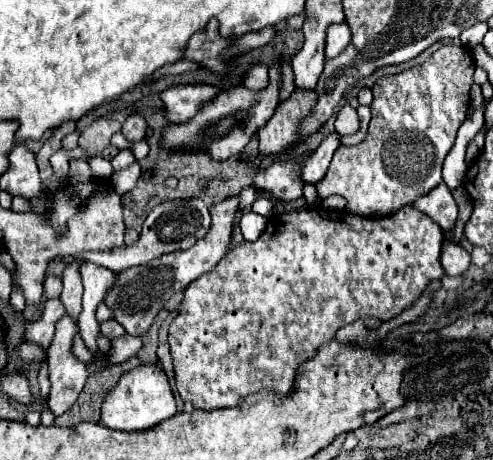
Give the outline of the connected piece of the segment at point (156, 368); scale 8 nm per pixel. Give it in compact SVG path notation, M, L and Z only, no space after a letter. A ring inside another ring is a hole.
M146 363L124 373L102 401L102 425L118 431L150 429L172 415L176 415L176 401L168 377L158 363Z

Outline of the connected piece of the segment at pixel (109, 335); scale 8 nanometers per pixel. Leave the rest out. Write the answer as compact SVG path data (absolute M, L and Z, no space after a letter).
M114 321L100 323L100 329L102 329L102 335L104 335L108 341L114 341L114 339L118 339L118 337L126 335L126 331L124 331L118 323L114 323Z

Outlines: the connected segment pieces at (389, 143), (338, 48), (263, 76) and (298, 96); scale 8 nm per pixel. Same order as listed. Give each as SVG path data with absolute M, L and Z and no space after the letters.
M444 45L428 61L422 65L414 65L402 73L386 75L378 79L372 87L374 101L372 121L368 127L368 135L358 145L342 145L336 149L328 173L320 183L316 183L316 191L320 199L330 195L342 195L346 199L346 211L354 215L392 215L400 207L414 203L418 197L430 193L434 187L442 183L442 163L448 151L454 145L456 131L466 119L470 107L470 89L474 75L474 59L470 49L462 45Z
M338 23L334 27L328 27L328 35L326 35L326 59L332 59L336 55L340 55L352 41L352 33L348 23Z
M254 63L242 77L242 87L250 91L260 91L268 85L268 67L264 63Z
M296 89L286 101L276 107L274 117L258 129L260 153L262 155L276 155L284 147L298 141L298 121L306 117L316 103L316 91L312 89Z

